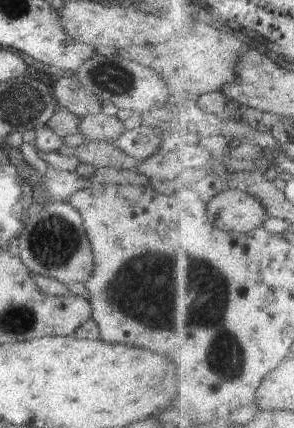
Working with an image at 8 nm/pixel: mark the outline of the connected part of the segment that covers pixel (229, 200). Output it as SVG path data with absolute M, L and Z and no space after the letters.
M229 187L208 204L210 222L225 231L250 234L269 218L266 206L254 194L237 188Z

